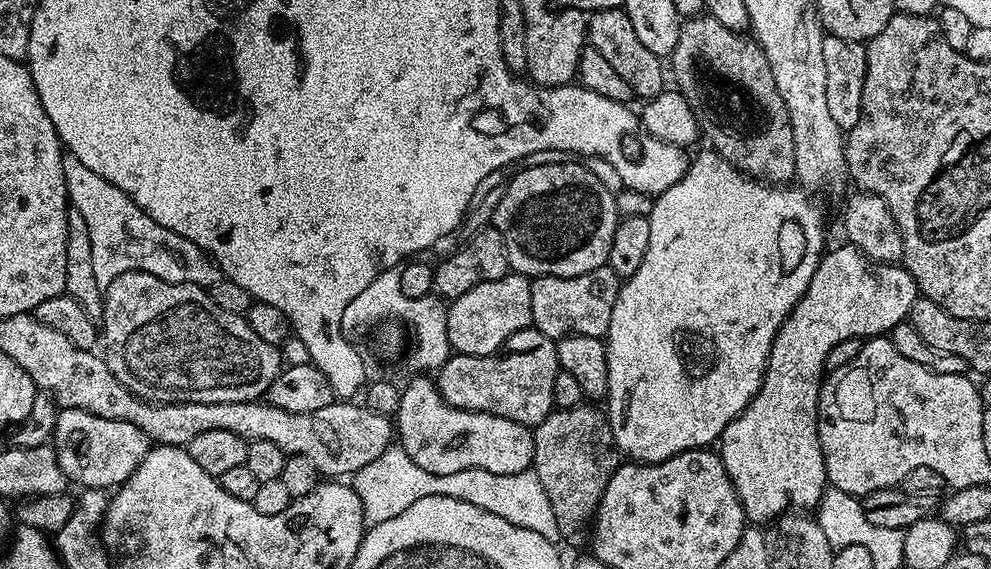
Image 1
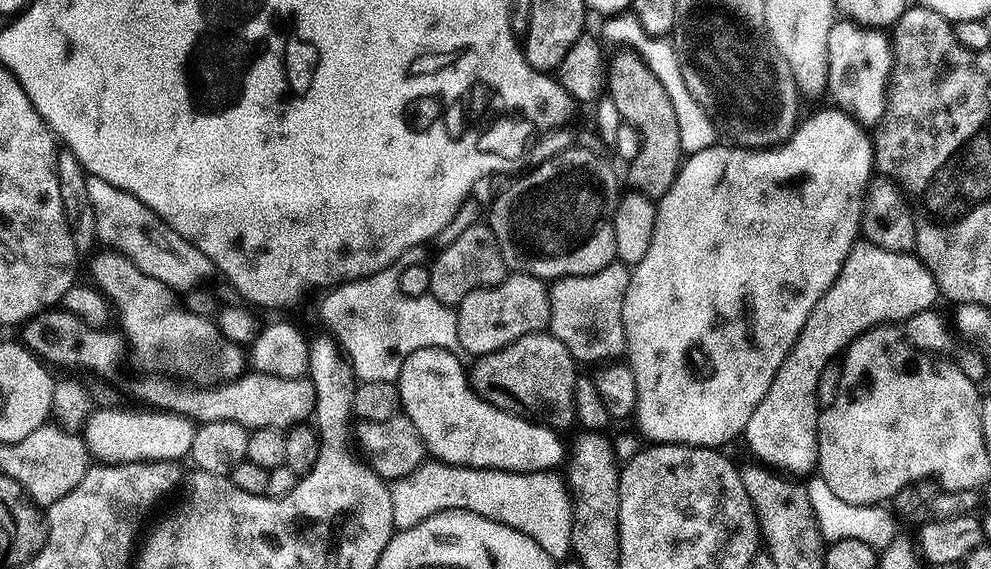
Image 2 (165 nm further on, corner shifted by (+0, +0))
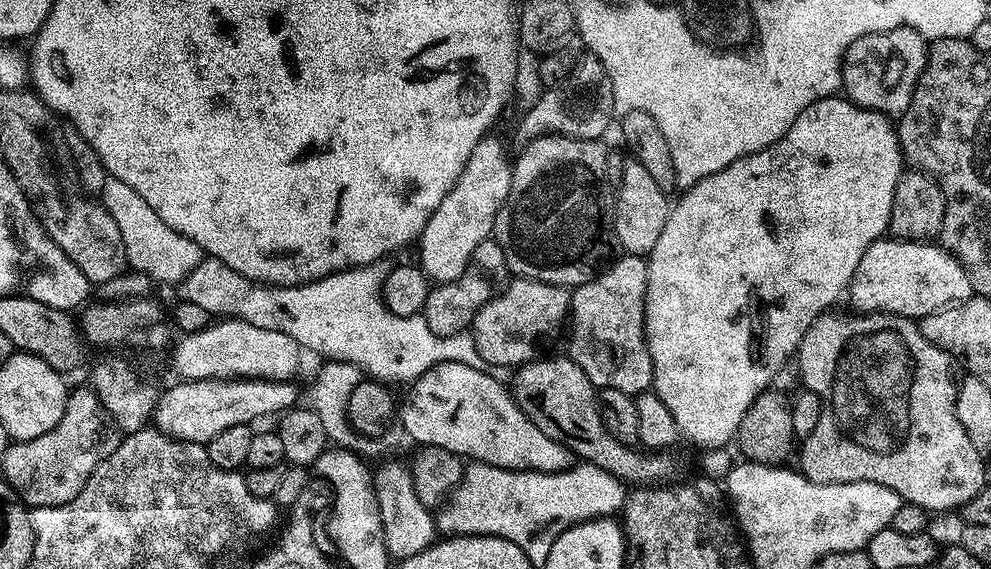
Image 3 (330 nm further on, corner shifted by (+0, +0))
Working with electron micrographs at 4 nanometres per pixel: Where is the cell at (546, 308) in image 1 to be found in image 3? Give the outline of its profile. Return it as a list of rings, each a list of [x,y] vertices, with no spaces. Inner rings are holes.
[[[621,255],[610,266],[570,292],[572,337],[567,355],[589,376],[594,388],[622,390],[637,397],[652,388],[650,350],[644,341],[644,299],[648,281],[648,261],[642,256]]]

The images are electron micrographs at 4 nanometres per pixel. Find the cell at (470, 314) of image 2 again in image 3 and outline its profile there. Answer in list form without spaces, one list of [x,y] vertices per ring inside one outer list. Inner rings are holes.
[[[513,279],[504,291],[490,298],[490,302],[486,302],[486,306],[482,306],[482,310],[478,310],[478,314],[472,319],[470,331],[474,346],[478,346],[478,354],[482,354],[485,365],[493,369],[515,369],[527,364],[537,355],[536,343],[543,336],[550,335],[563,320],[565,323],[569,312],[570,292],[565,285]]]

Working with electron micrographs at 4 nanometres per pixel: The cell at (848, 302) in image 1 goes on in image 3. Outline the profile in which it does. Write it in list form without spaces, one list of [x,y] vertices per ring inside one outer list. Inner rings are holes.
[[[881,238],[869,246],[846,293],[857,313],[891,312],[893,316],[909,318],[934,314],[939,308],[960,304],[972,295],[966,270],[939,243],[895,238]]]

